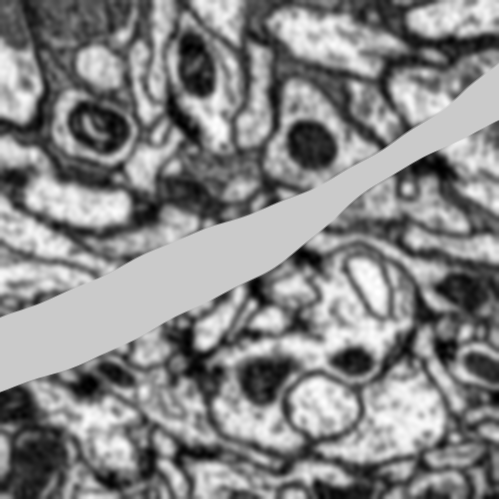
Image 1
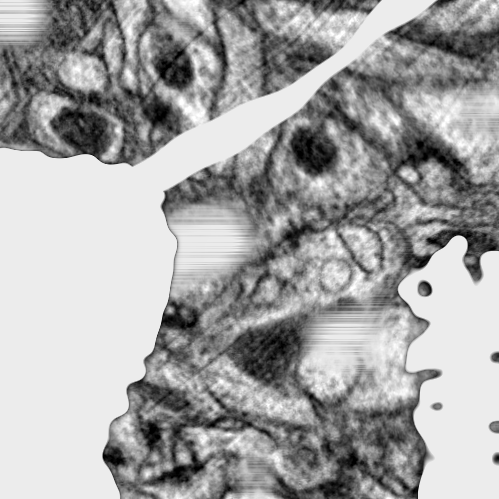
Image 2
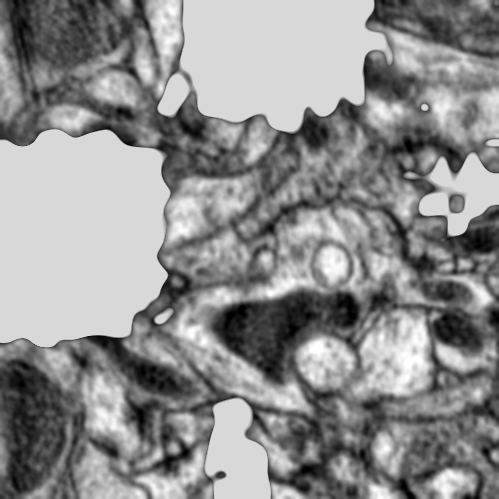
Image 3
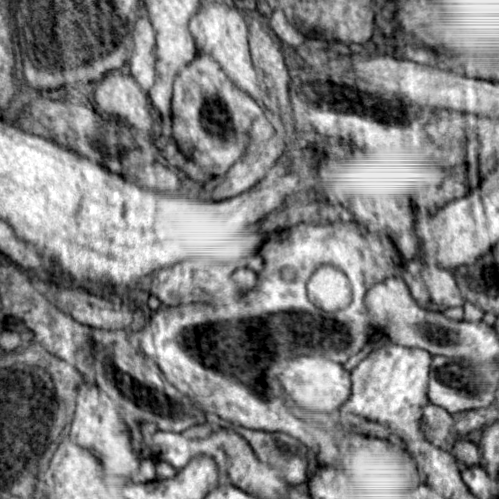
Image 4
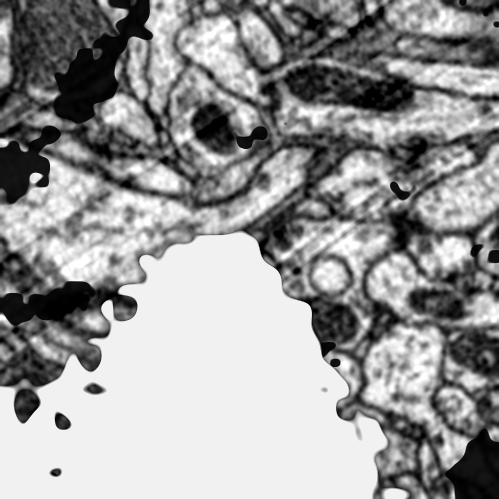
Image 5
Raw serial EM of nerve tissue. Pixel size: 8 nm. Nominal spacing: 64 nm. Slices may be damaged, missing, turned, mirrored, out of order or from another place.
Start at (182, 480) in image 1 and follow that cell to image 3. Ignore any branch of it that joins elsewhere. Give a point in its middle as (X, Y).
(174, 450)

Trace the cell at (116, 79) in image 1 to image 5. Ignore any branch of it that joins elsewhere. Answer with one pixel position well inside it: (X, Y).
(121, 111)

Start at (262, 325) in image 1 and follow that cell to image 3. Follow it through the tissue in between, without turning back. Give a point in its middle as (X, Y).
(264, 263)

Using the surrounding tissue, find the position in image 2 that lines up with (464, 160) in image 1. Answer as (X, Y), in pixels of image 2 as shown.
(464, 143)

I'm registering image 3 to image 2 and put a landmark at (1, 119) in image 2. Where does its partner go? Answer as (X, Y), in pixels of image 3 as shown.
(20, 129)

